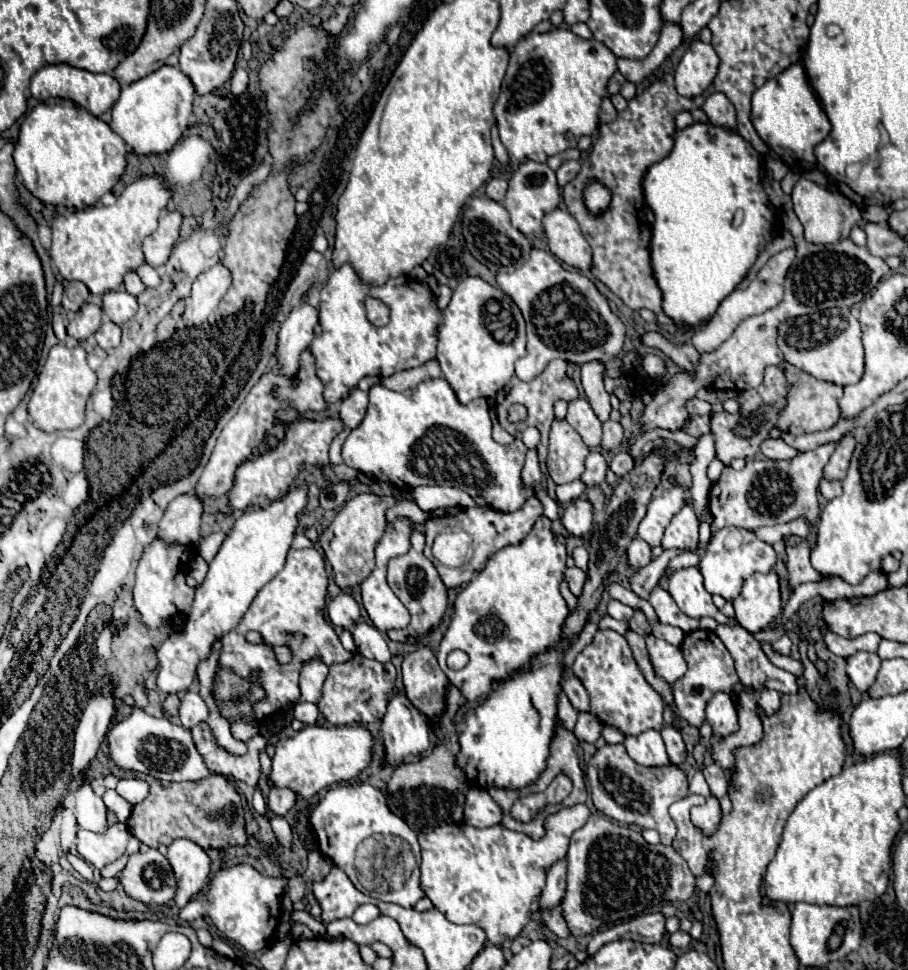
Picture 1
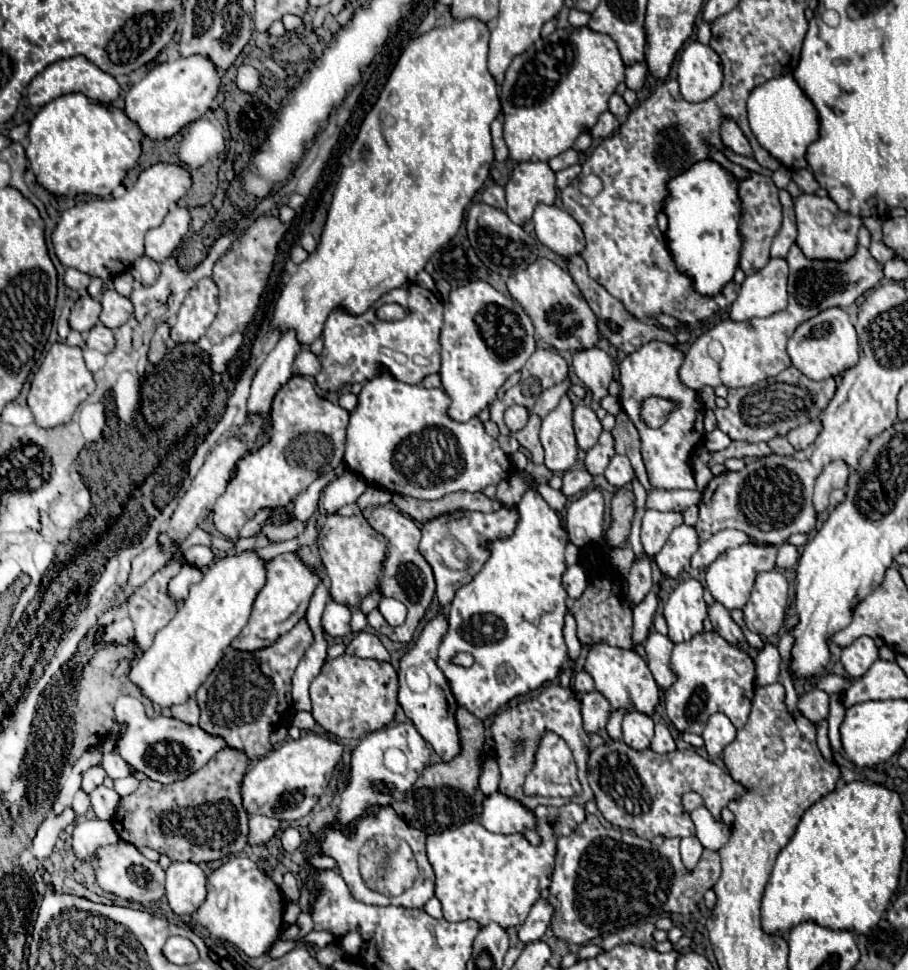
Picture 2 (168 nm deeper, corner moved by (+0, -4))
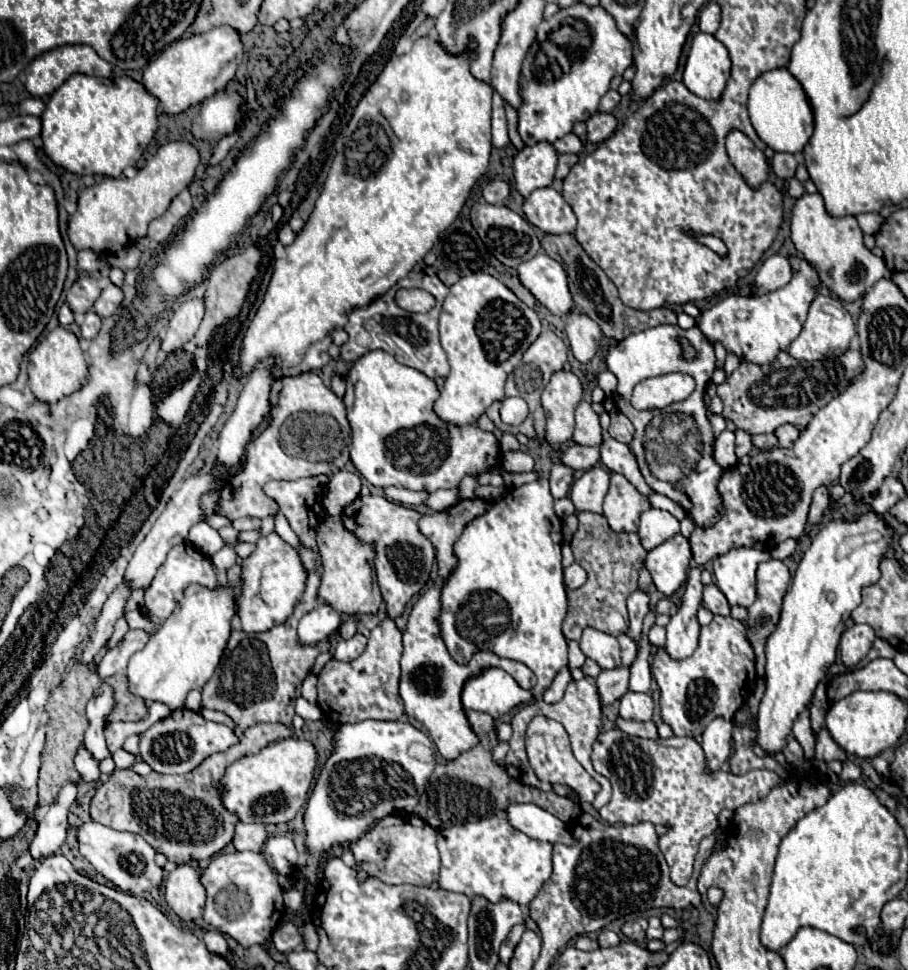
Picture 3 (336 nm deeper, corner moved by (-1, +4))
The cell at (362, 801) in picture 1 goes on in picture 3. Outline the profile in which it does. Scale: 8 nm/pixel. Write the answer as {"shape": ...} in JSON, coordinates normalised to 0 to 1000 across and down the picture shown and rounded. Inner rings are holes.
{"shape":[[[457,839],[424,841],[420,847],[415,847],[411,856],[406,856],[384,874],[393,885],[395,903],[417,903],[420,907],[426,907],[426,911],[461,911],[461,913],[475,913],[477,909],[483,907],[481,856],[477,856]]]}

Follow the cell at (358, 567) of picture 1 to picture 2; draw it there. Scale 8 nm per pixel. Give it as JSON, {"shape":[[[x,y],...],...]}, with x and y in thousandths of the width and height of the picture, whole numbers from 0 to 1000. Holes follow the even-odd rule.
{"shape":[[[361,532],[359,544],[352,546],[350,565],[355,569],[355,579],[359,584],[361,596],[366,600],[363,612],[368,621],[392,625],[396,619],[414,604],[421,588],[421,577],[425,571],[425,555],[416,551],[401,532]]]}

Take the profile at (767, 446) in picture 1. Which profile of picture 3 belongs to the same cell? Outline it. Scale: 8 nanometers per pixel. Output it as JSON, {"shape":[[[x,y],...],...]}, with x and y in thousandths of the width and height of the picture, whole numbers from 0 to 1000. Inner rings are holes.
{"shape":[[[812,443],[812,456],[809,456],[809,468],[812,472],[818,472],[823,470],[827,464],[829,464],[829,458],[827,458],[827,449],[820,447],[818,443]]]}

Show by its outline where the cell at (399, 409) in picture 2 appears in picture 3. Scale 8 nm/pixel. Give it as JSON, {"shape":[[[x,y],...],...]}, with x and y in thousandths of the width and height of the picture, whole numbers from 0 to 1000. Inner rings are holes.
{"shape":[[[409,361],[389,373],[384,381],[384,400],[378,410],[382,419],[382,433],[387,437],[389,458],[387,458],[387,476],[398,487],[398,491],[415,501],[437,501],[448,505],[470,505],[479,507],[483,503],[503,503],[512,489],[528,491],[536,487],[543,478],[550,478],[550,460],[541,445],[530,445],[525,437],[501,441],[483,433],[477,425],[477,414],[483,408],[483,402],[475,390],[466,384],[439,375],[431,365],[422,361]]]}

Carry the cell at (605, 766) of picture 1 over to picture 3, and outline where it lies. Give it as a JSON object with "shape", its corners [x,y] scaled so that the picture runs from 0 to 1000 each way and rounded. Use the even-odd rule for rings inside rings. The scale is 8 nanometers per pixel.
{"shape":[[[682,751],[660,757],[653,767],[651,784],[653,790],[664,800],[671,800],[675,808],[675,821],[660,837],[664,847],[719,847],[737,854],[728,870],[735,880],[732,885],[737,887],[739,909],[743,913],[754,913],[759,909],[770,868],[787,858],[792,852],[790,839],[796,833],[809,835],[816,829],[836,827],[849,816],[849,812],[860,808],[860,802],[849,794],[825,794],[818,800],[809,800],[798,794],[781,796],[774,771],[765,761],[739,759],[737,763],[715,763],[693,759]]]}

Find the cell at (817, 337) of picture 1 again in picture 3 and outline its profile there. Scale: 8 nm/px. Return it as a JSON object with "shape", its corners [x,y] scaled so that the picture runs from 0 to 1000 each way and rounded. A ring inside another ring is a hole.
{"shape":[[[900,303],[891,315],[891,324],[889,324],[889,330],[882,338],[882,344],[869,355],[867,363],[873,369],[884,371],[884,373],[895,373],[895,371],[904,371],[904,369],[920,369],[920,367],[926,367],[935,359],[939,348],[942,348],[942,332],[935,326],[935,322],[928,318],[928,313],[917,305]]]}

